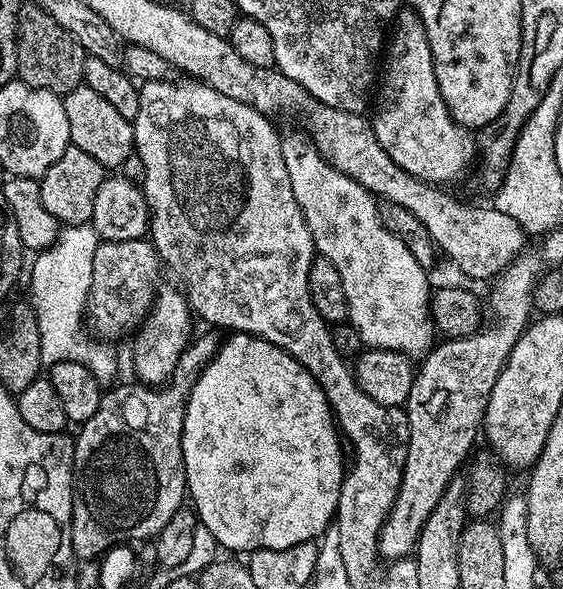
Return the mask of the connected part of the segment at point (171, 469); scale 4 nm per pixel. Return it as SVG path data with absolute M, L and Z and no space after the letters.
M207 333L211 334L203 334L200 338L198 335L188 345L179 357L175 373L162 388L152 388L146 384L112 385L104 393L93 417L78 427L79 435L74 435L73 438L75 472L71 480L73 488L71 543L76 559L98 559L112 546L138 544L144 540L154 539L161 532L161 528L169 524L169 516L173 516L184 505L187 477L183 471L181 452L183 411L187 395L190 394L200 369L214 360L221 345L221 338L215 335L218 333Z

